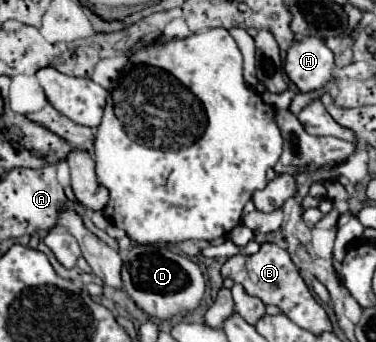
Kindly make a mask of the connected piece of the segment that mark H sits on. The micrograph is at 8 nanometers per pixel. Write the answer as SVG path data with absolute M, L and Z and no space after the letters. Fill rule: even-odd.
M318 37L294 41L284 63L286 75L302 93L328 87L334 81L334 67L334 53Z

